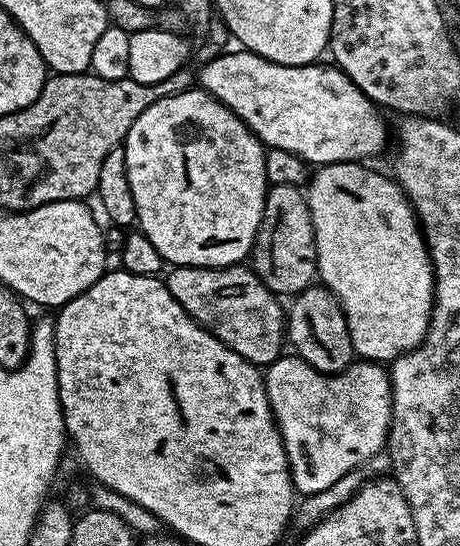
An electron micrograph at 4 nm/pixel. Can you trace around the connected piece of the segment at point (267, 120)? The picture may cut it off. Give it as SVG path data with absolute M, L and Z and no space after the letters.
M243 48L237 49L237 54L230 54L230 52L223 52L216 59L203 63L198 70L198 82L202 89L207 94L212 94L222 105L230 108L247 126L252 129L252 133L264 143L265 147L273 150L285 150L294 156L298 156L305 162L311 164L313 167L319 168L322 166L329 166L335 162L358 162L361 160L372 160L375 154L380 154L384 150L384 145L390 142L390 126L384 123L385 115L382 113L381 107L377 106L375 102L370 101L367 96L363 94L358 88L358 84L354 84L354 80L350 80L350 76L346 76L344 71L337 68L335 65L327 64L328 66L320 66L321 64L313 64L311 66L283 66L277 62L266 60L262 56L252 53L250 50Z

